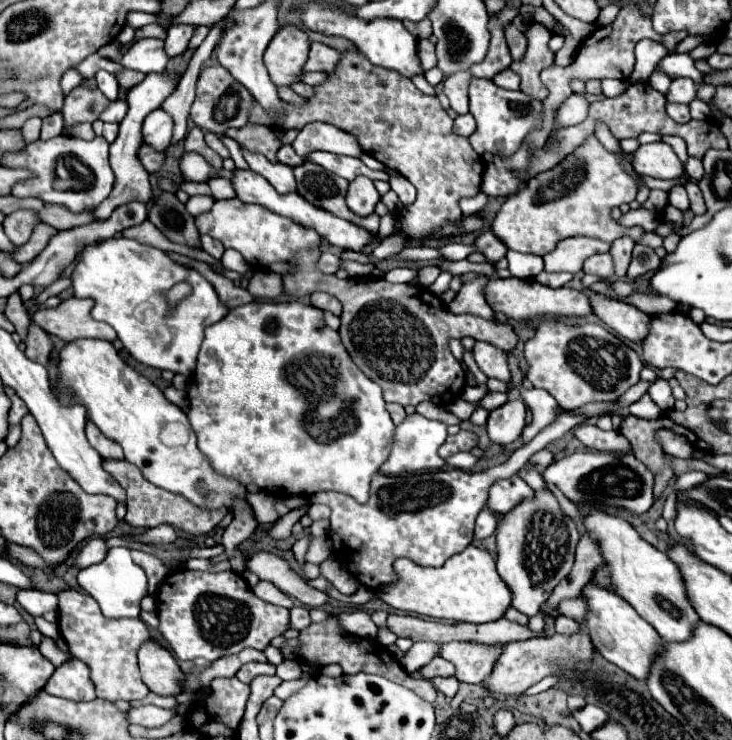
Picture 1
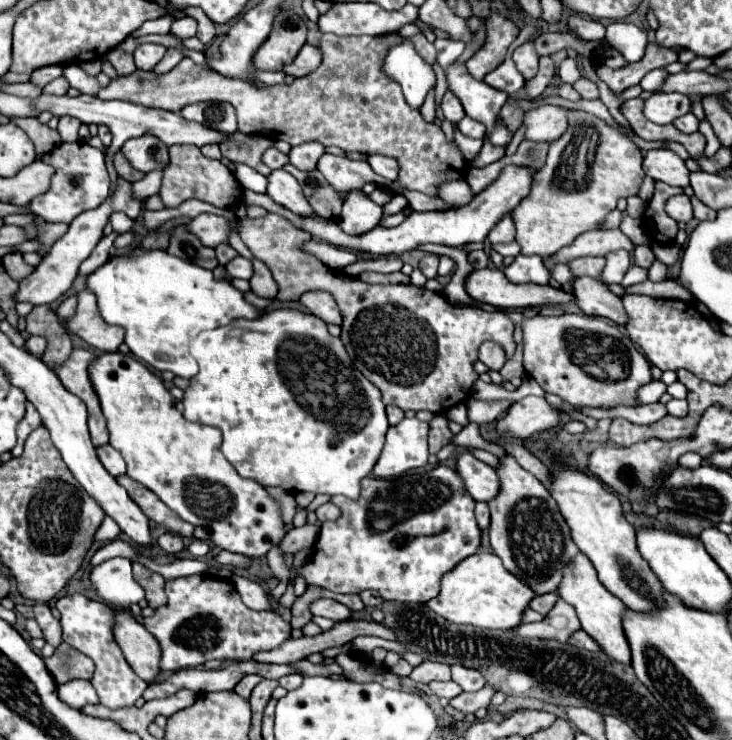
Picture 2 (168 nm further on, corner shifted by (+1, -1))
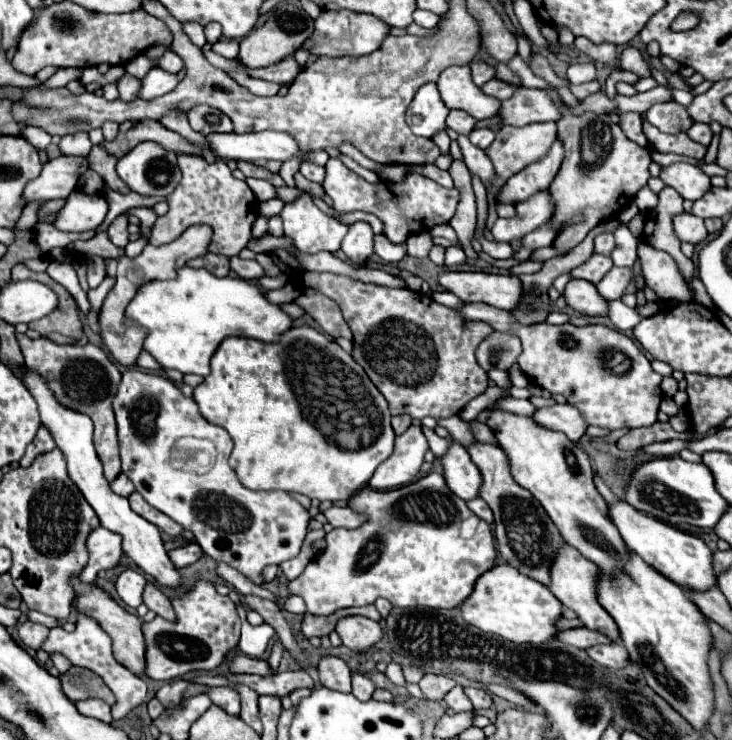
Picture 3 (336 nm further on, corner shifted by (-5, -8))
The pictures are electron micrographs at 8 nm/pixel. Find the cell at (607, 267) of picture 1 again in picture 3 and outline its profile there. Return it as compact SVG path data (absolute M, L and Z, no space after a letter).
M594 254L590 260L586 260L584 264L580 264L578 268L574 268L570 274L572 274L572 278L582 278L582 280L588 280L592 284L598 284L612 266L614 266L612 258Z

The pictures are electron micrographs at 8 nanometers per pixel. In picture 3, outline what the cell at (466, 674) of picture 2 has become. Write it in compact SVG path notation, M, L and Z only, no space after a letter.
M466 686L464 688L466 696L472 700L474 704L474 710L482 710L482 708L488 708L492 704L492 698L488 692L484 692L482 688L472 688L472 686Z

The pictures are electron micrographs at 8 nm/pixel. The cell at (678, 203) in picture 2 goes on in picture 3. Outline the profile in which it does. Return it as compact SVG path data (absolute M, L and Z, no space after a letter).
M692 212L676 214L674 216L674 230L682 242L690 242L690 244L698 244L708 236L708 232L704 228L704 220L694 216Z

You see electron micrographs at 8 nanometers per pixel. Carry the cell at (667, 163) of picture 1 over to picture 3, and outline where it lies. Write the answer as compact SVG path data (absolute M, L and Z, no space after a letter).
M686 162L664 166L660 170L660 180L666 186L674 186L676 192L680 192L680 196L688 200L698 200L710 188L710 178L700 168Z

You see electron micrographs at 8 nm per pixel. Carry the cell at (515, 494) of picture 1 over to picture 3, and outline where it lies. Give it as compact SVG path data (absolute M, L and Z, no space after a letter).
M452 440L450 450L440 458L440 462L444 466L446 484L456 496L460 496L462 500L472 500L480 496L482 474L470 460L470 454L464 446Z

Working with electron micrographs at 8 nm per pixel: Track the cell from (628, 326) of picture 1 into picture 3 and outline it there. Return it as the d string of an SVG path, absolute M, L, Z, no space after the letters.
M570 280L566 286L566 302L586 316L608 316L608 300L602 298L594 284L586 280Z

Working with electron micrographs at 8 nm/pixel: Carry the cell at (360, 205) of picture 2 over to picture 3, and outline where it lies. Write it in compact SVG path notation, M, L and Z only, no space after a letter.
M354 222L342 240L342 252L350 262L362 264L370 254L374 254L374 232L368 222Z

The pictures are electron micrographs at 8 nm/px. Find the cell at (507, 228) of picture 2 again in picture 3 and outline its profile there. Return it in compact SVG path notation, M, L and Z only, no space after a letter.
M538 192L536 196L520 202L516 206L516 216L498 218L492 226L492 236L496 242L512 242L524 238L528 232L536 230L550 218L550 196L548 192Z

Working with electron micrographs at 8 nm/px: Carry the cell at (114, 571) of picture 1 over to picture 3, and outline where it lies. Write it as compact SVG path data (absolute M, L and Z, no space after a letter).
M124 570L116 580L116 592L126 606L138 608L142 604L144 584L146 584L146 578L140 572Z

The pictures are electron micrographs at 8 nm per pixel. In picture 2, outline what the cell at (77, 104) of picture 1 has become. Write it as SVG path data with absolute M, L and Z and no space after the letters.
M60 117L58 133L62 137L62 143L74 143L74 141L78 141L78 129L80 129L80 121L76 121L72 117Z

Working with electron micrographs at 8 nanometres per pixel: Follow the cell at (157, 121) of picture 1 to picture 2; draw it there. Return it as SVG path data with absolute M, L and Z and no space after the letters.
M134 137L128 139L122 149L124 157L128 159L128 163L142 173L150 173L150 171L160 171L168 165L168 147L164 143L160 143L156 137Z

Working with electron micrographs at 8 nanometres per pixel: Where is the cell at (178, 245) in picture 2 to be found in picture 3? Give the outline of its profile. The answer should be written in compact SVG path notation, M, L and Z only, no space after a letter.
M208 252L206 256L202 258L194 258L194 260L188 260L186 266L194 266L194 268L206 268L208 272L216 274L216 276L228 276L230 272L230 266L228 266L228 258L226 256L220 256L220 254L214 254L214 252Z

